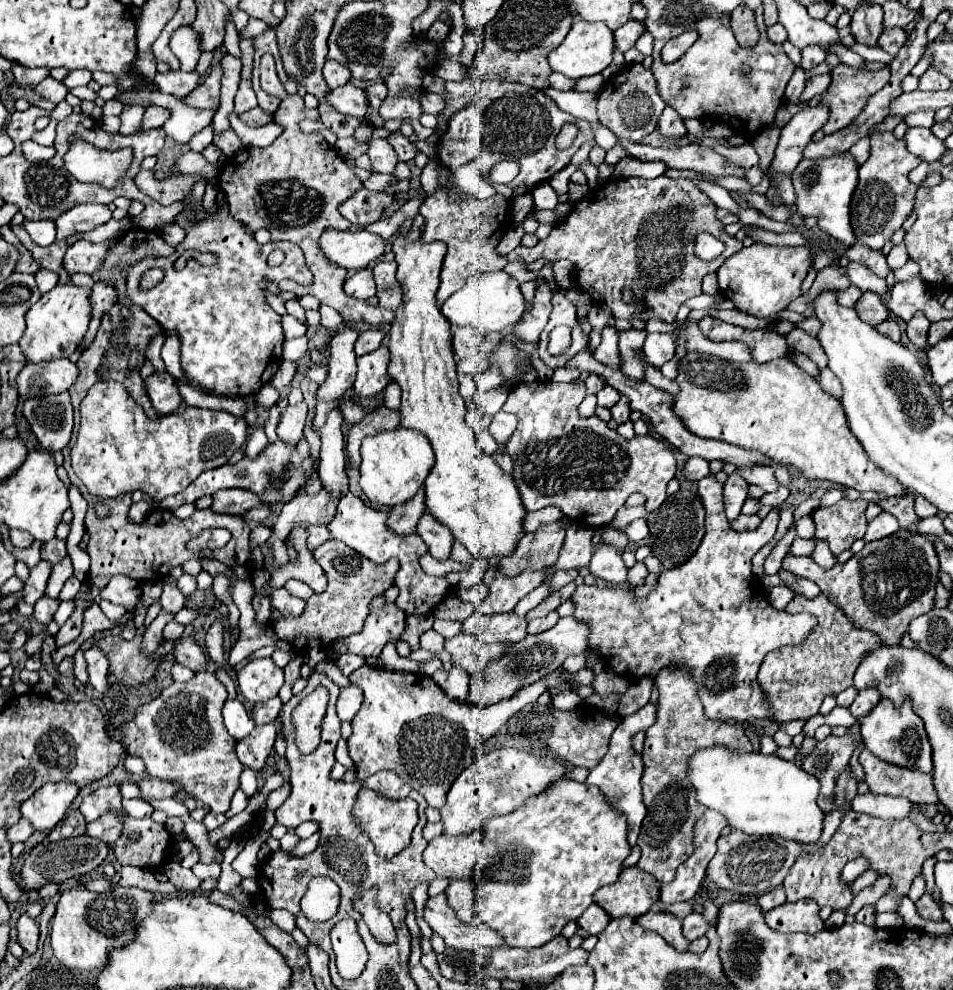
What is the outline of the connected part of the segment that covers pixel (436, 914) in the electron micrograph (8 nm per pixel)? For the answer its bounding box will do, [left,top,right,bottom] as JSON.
[423,893,503,951]

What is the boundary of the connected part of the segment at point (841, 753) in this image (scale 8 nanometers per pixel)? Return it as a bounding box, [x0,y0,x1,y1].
[803,725,859,813]

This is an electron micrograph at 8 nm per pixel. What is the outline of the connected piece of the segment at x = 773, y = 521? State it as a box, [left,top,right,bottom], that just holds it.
[571,475,817,723]

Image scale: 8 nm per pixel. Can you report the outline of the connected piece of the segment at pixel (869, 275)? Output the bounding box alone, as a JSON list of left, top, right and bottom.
[847,263,889,297]

